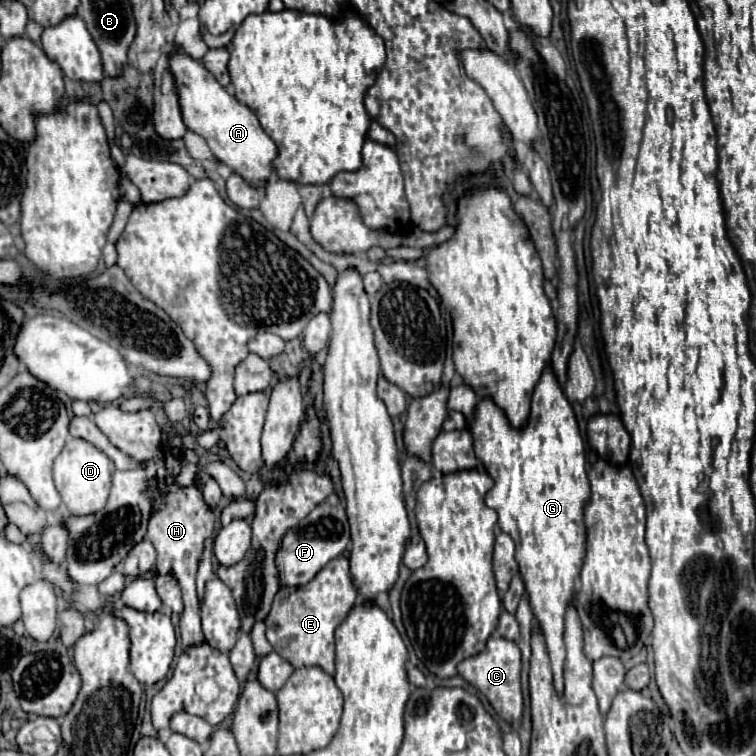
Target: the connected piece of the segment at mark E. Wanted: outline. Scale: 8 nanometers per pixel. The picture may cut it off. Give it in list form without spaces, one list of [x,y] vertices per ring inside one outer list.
[[[337,557],[333,561],[329,561],[313,581],[309,581],[303,587],[281,587],[273,599],[273,607],[265,619],[267,623],[267,639],[271,643],[271,647],[281,653],[281,657],[285,657],[293,667],[307,667],[307,665],[317,665],[321,669],[325,669],[325,673],[335,673],[335,639],[333,633],[337,629],[337,625],[347,617],[349,609],[355,605],[357,601],[357,589],[355,583],[351,579],[351,571],[349,571],[349,559],[347,557]]]

